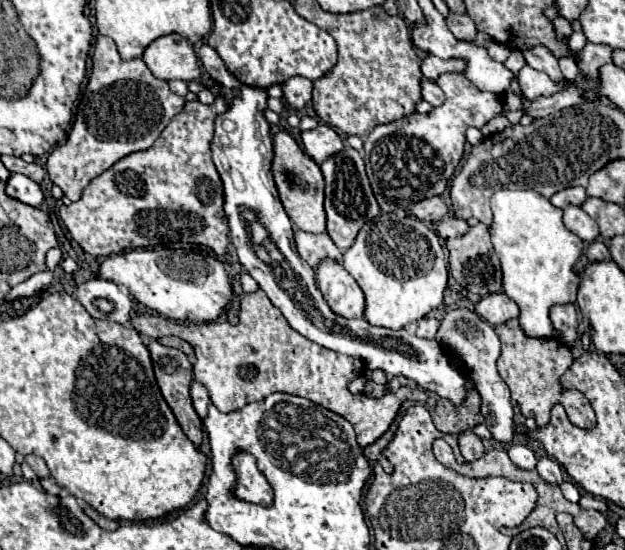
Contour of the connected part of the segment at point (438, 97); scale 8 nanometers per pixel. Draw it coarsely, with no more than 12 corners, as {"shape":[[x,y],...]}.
{"shape":[[422,80],[422,96],[432,106],[446,100],[432,80]]}

